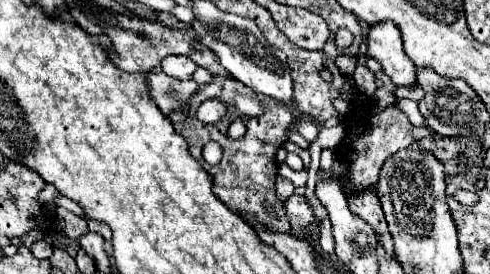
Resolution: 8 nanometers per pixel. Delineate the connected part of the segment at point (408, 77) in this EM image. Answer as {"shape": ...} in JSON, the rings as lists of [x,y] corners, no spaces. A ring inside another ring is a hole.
{"shape":[[[381,22],[377,28],[369,30],[367,56],[375,58],[381,64],[383,72],[395,86],[417,86],[417,68],[409,56],[405,56],[401,32],[397,32],[393,22]]]}

